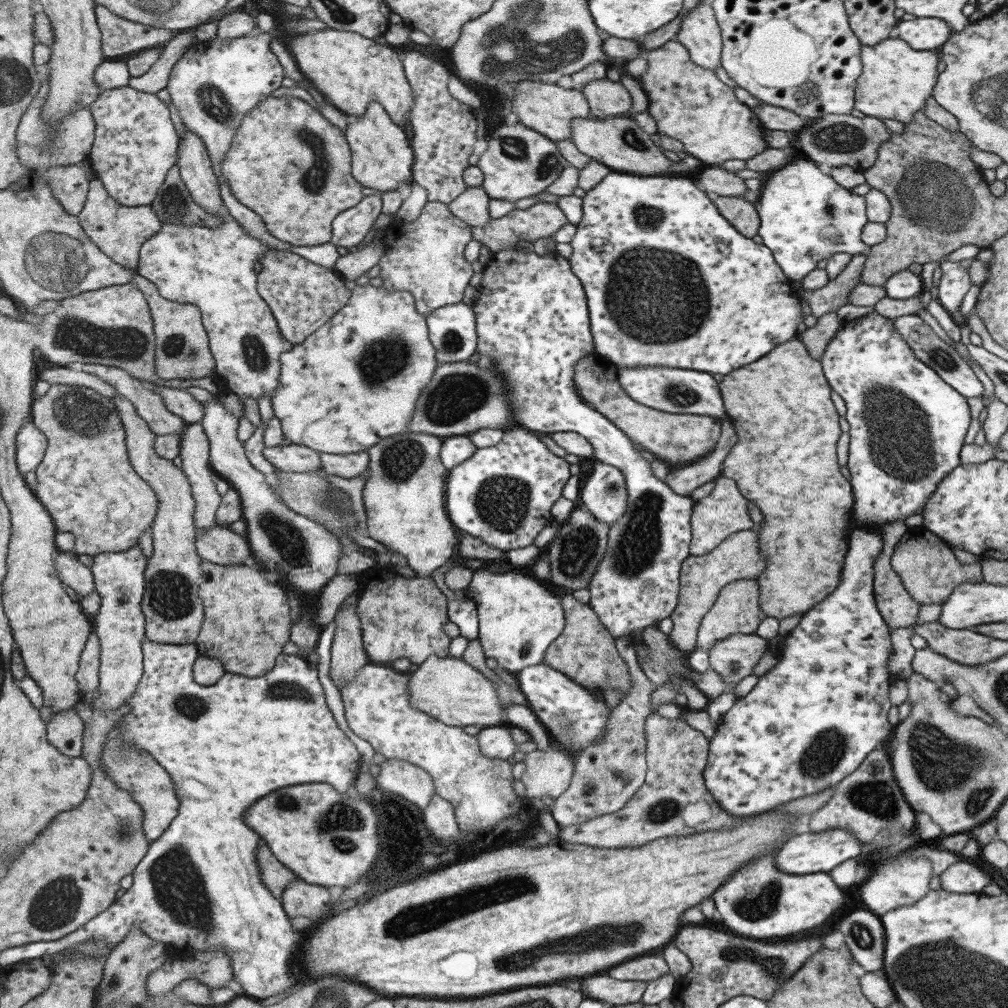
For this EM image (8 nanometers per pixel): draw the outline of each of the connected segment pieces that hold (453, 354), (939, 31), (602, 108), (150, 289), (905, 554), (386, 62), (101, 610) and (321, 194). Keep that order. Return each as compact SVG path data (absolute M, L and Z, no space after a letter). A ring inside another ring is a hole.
M449 304L432 310L424 319L438 364L466 361L475 354L477 336L471 306Z
M913 18L899 20L897 36L912 49L934 51L949 38L951 29L943 20L929 18Z
M591 80L581 86L593 118L629 117L630 96L619 82L611 80Z
M136 272L132 274L134 284L145 297L152 318L155 337L154 367L159 378L171 380L197 380L203 376L213 376L214 358L208 347L208 338L200 321L199 309L193 304L176 303L159 296L155 285Z
M923 526L909 527L894 544L890 566L900 578L910 598L921 605L941 604L953 592L953 589L964 582L973 584L982 582L980 560L971 565L961 565L952 554L951 548L937 535Z
M323 28L293 36L289 40L288 52L308 84L319 91L325 101L341 113L348 114L349 118L358 117L365 112L367 103L377 102L395 124L406 129L406 116L409 109L412 109L413 97L410 92L411 87L403 73L401 54L390 45L378 44L375 40L367 39L357 33Z
M137 544L121 552L100 552L89 566L94 591L99 595L99 608L94 613L92 631L98 638L98 695L89 705L92 710L117 710L132 696L140 681L141 643L144 641L144 616L140 600L145 588L145 556Z
M271 95L241 117L220 167L232 195L261 218L273 238L293 246L317 246L330 242L331 222L338 214L355 206L364 197L362 186L351 176L351 159L350 148L341 130L327 121L317 109L289 95Z

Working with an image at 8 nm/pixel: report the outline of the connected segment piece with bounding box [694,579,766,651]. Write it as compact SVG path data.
M739 579L726 584L717 595L712 607L703 615L700 620L697 632L695 650L705 650L716 641L723 640L732 634L751 634L755 633L757 625L766 614L758 605L758 584L755 579Z

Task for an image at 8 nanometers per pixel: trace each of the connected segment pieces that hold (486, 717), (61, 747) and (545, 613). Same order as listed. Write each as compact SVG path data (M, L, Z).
M428 656L408 672L406 689L409 705L440 720L443 724L454 727L471 724L490 727L500 724L502 706L499 704L494 683L461 658Z
M75 707L54 712L46 723L46 739L63 756L79 757L84 727Z
M477 570L475 580L467 587L469 600L476 606L476 639L484 658L494 658L498 668L512 675L522 668L541 663L546 648L561 634L564 627L560 599L547 591L539 579L521 573Z

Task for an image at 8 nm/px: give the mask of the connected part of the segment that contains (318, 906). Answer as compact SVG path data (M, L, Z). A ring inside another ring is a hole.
M305 881L290 882L281 895L280 904L288 919L305 917L317 918L317 922L327 917L331 896L327 889L316 884L307 884Z

